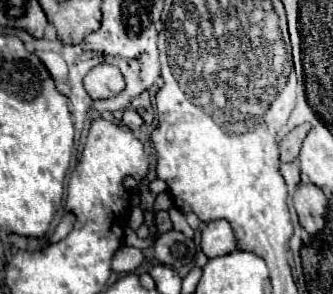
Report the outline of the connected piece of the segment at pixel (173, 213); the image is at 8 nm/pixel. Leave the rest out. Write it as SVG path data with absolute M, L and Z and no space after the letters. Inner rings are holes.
M171 207L168 210L168 213L172 222L173 229L183 232L183 234L185 234L185 236L188 238L194 238L195 230L193 230L189 224L187 224L185 216L180 210L177 210L175 207Z

